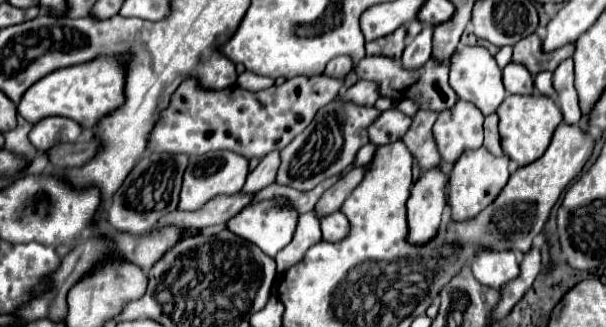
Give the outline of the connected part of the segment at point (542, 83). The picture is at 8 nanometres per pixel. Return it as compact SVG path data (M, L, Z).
M543 71L543 73L537 73L537 75L535 75L535 89L537 89L541 95L547 95L547 97L555 99L555 87L553 87L551 73L549 73L549 71Z

